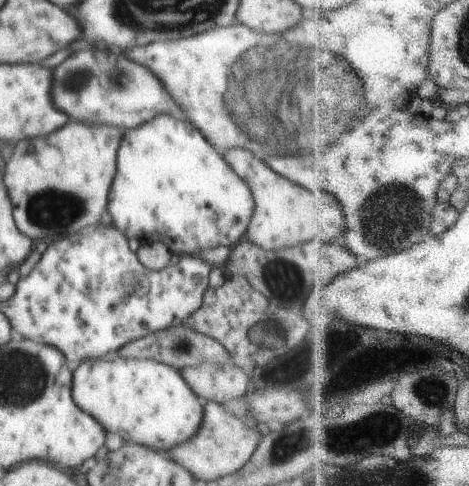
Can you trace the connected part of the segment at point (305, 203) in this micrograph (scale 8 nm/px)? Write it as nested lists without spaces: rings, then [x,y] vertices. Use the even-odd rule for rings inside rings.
[[[232,148],[226,153],[228,163],[242,175],[240,179],[248,179],[254,197],[254,213],[248,223],[245,238],[264,249],[289,249],[304,243],[329,243],[342,241],[346,231],[346,215],[342,203],[326,193],[326,191],[308,191],[286,177],[274,173],[266,167],[266,163],[254,159],[254,155],[244,148]]]

